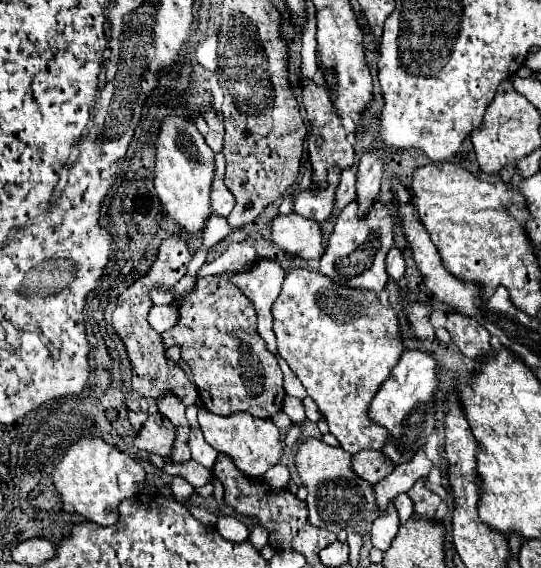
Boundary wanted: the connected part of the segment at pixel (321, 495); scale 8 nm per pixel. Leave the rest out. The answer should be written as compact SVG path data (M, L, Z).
M306 439L298 445L294 453L294 465L302 479L302 485L308 489L308 521L314 527L338 533L342 527L354 527L356 523L364 521L368 515L376 513L376 497L370 483L358 479L350 467L350 455L342 449L330 447L320 439Z

